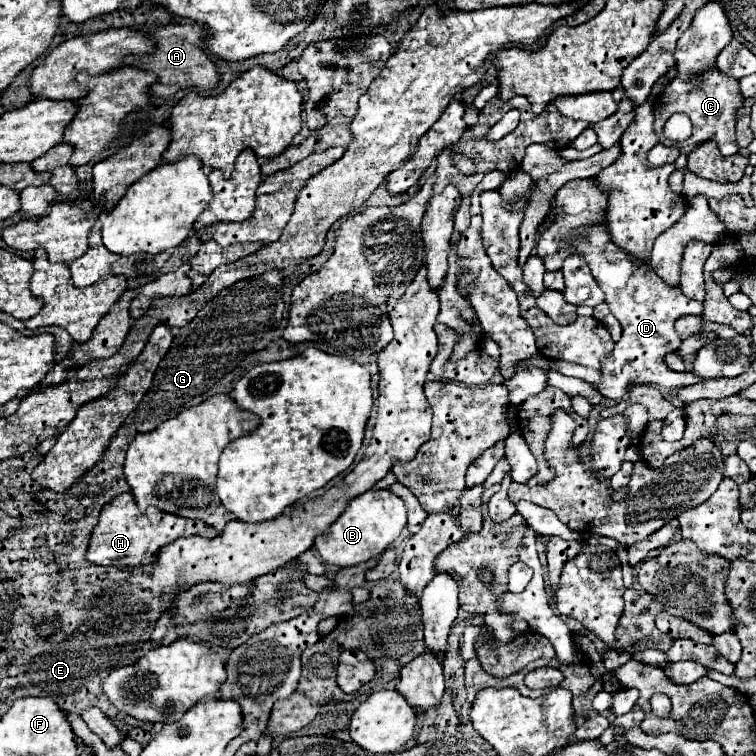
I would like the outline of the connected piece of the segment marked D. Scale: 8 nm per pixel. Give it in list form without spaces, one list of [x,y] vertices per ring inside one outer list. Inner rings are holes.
[[[570,180],[566,182],[554,196],[556,210],[560,210],[560,218],[542,232],[536,254],[544,260],[546,270],[560,270],[564,258],[568,254],[584,254],[588,258],[588,266],[592,270],[594,280],[606,294],[606,302],[610,312],[618,318],[622,326],[622,338],[616,342],[612,354],[604,358],[600,372],[602,384],[596,388],[602,396],[618,400],[624,398],[630,386],[636,384],[660,384],[664,388],[676,388],[694,384],[694,378],[646,378],[648,374],[656,372],[654,376],[662,374],[664,370],[664,356],[668,352],[676,352],[680,346],[680,336],[674,330],[676,318],[682,312],[702,312],[702,302],[686,298],[678,288],[670,288],[664,280],[650,268],[634,264],[624,250],[620,250],[612,240],[604,234],[604,226],[600,226],[600,218],[604,218],[604,194],[592,186],[592,180]]]

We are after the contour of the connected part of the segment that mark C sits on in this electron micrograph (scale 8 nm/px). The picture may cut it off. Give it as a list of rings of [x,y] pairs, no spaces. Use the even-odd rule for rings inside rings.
[[[716,66],[708,68],[704,74],[692,80],[682,80],[676,76],[654,102],[654,132],[660,136],[662,144],[668,144],[668,140],[662,136],[662,126],[674,112],[684,112],[692,120],[694,132],[684,142],[672,142],[676,148],[684,150],[684,148],[698,146],[706,140],[714,140],[724,154],[728,152],[736,154],[738,146],[734,138],[734,126],[736,126],[736,112],[738,108],[742,108],[742,104],[744,104],[744,96],[740,92],[738,80],[720,72]]]

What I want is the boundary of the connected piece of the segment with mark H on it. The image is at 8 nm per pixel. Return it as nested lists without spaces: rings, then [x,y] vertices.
[[[118,494],[108,502],[98,516],[98,524],[94,526],[86,550],[86,560],[100,566],[138,566],[138,564],[152,564],[154,554],[176,538],[186,536],[216,536],[218,532],[204,524],[204,522],[192,522],[188,518],[176,518],[174,514],[164,514],[162,510],[148,508],[146,512],[138,512],[136,502],[132,494]]]

